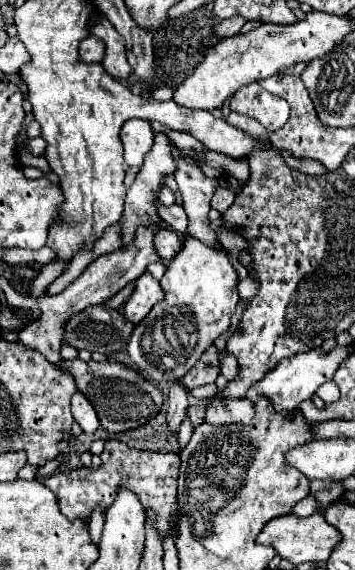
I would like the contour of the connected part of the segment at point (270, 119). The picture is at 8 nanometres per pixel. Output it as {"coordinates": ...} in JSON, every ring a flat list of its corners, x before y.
{"coordinates":[[256,83,238,89,230,101,232,111,256,119,268,131,282,129,290,117,288,103,282,97,276,97,266,89,260,89,260,85]]}

